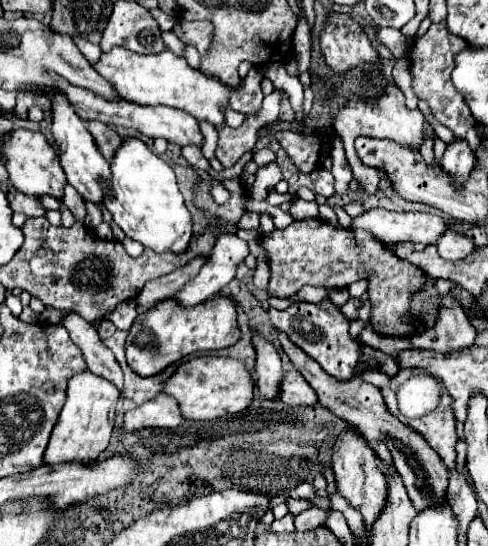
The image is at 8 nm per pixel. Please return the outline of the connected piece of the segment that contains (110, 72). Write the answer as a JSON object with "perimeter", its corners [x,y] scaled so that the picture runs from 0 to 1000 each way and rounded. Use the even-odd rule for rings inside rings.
{"perimeter":[[[236,86],[207,101],[195,126],[240,163],[256,185],[379,200],[404,222],[424,222],[441,233],[461,229],[461,200],[469,200],[469,181],[494,163],[494,156],[473,159],[449,145],[416,137],[412,130],[387,123],[375,104],[363,104],[350,93],[334,93],[326,101],[285,101],[264,90]]]}

